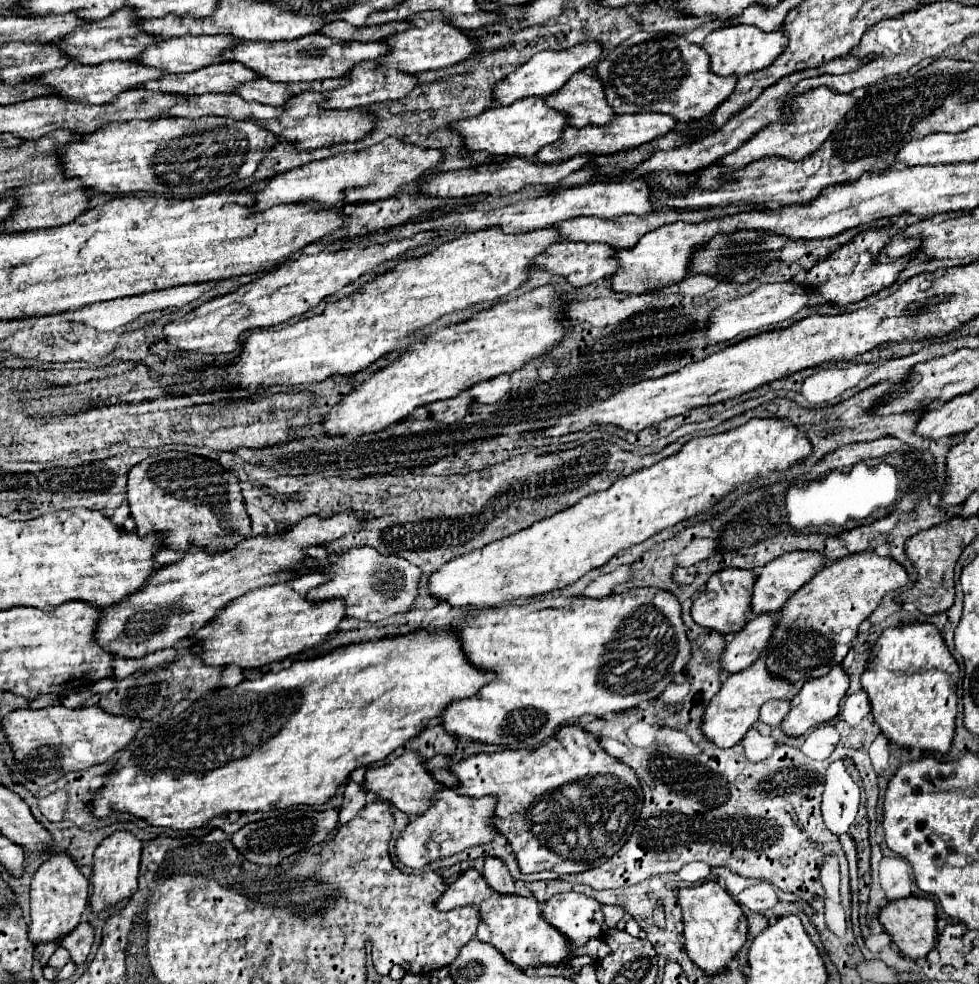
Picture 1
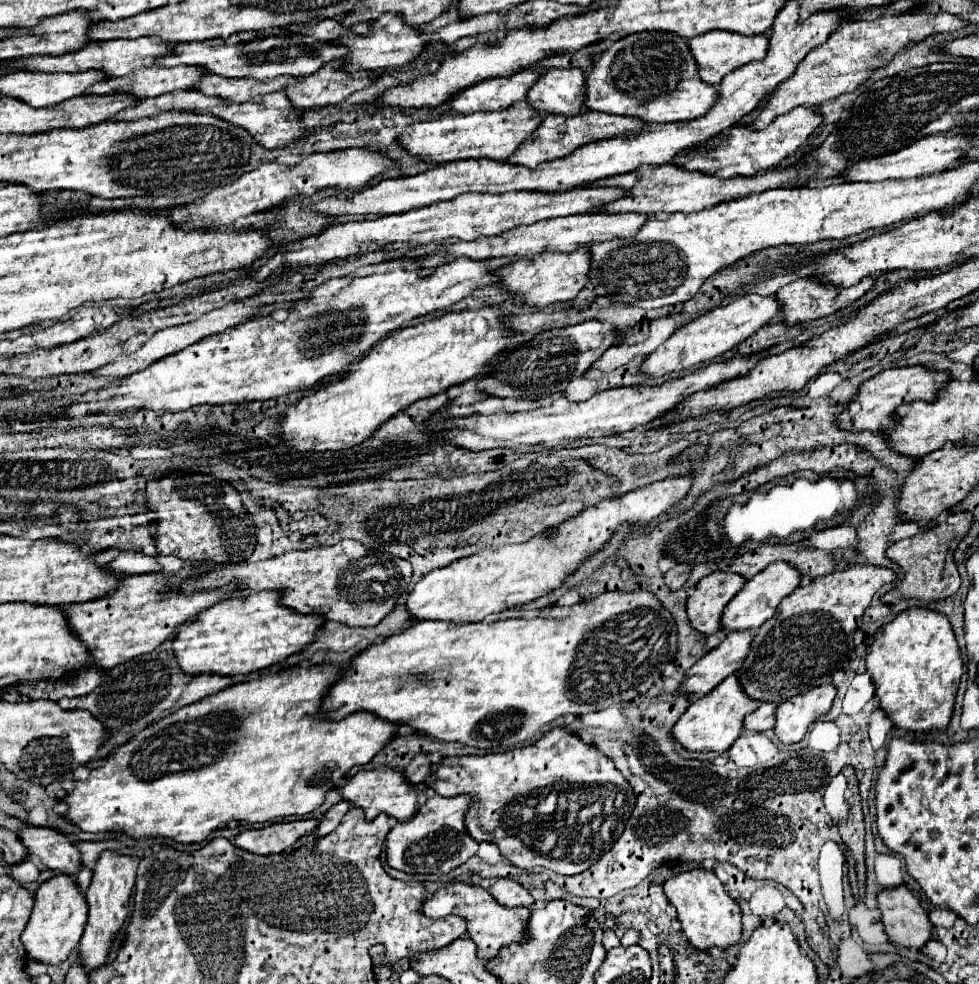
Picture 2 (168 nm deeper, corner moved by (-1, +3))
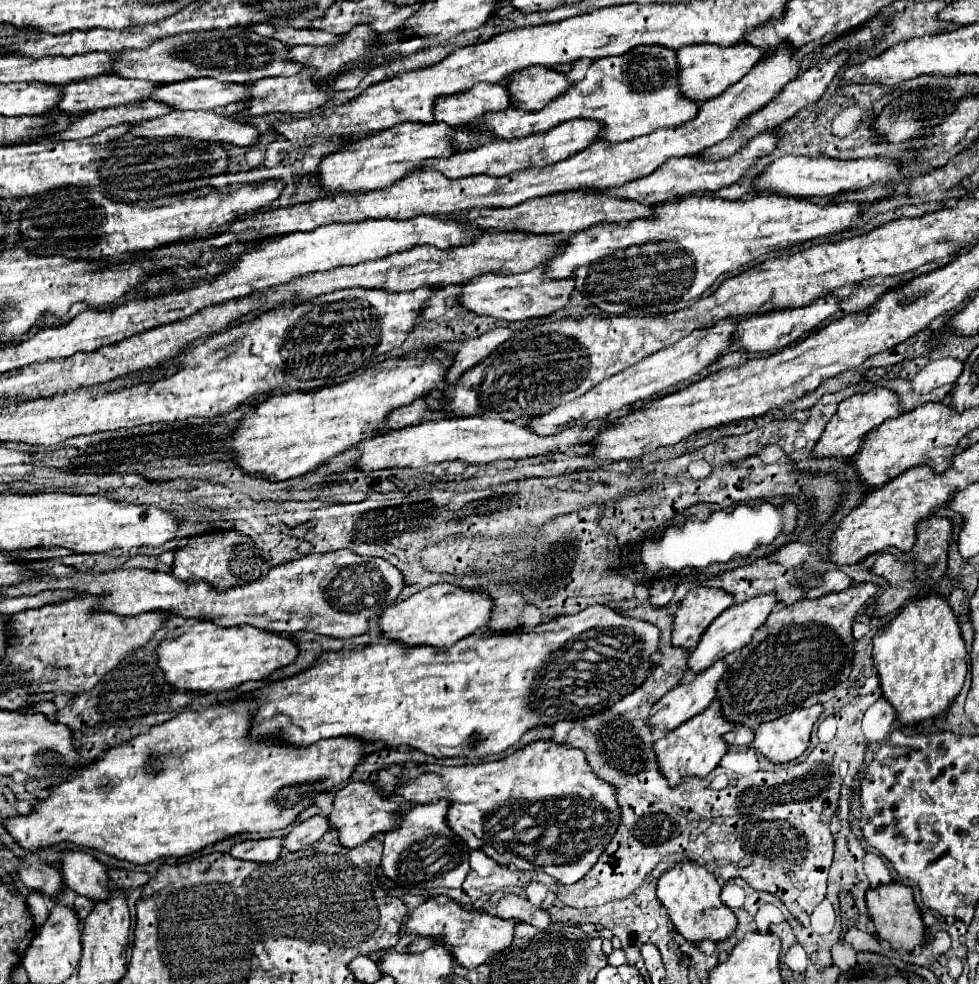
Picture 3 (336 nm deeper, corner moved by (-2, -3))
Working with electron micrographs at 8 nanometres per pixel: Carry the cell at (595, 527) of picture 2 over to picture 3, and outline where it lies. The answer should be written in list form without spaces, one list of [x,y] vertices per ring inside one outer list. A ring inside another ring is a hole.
[[[448,583],[430,585],[410,599],[390,605],[380,615],[380,631],[386,639],[392,639],[404,647],[430,645],[430,647],[452,647],[456,641],[478,633],[486,627],[492,611],[492,599],[478,595],[476,591],[466,591]]]

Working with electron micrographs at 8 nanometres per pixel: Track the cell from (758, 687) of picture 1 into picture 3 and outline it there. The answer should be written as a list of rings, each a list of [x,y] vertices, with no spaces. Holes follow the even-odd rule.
[[[716,699],[710,703],[708,709],[704,709],[700,715],[688,719],[688,723],[682,723],[678,729],[670,731],[662,739],[654,741],[652,749],[658,759],[660,773],[668,779],[670,787],[678,787],[682,779],[686,777],[706,777],[712,769],[718,767],[722,755],[728,751],[728,743],[722,739],[728,729],[734,729],[736,725],[728,725],[724,717],[720,717],[720,705],[716,705]]]

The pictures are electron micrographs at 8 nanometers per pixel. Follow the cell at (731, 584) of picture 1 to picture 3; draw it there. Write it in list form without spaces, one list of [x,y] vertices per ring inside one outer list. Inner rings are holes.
[[[696,587],[690,589],[680,601],[680,609],[674,613],[672,645],[682,649],[694,649],[708,629],[708,625],[728,607],[734,605],[734,597],[722,589]]]

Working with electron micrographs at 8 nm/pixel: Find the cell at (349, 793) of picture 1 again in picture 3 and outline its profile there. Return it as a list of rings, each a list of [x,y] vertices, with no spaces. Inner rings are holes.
[[[310,817],[308,821],[302,821],[300,825],[296,825],[290,833],[284,835],[284,849],[288,851],[298,851],[306,845],[316,843],[326,831],[330,829],[328,819],[326,817]]]

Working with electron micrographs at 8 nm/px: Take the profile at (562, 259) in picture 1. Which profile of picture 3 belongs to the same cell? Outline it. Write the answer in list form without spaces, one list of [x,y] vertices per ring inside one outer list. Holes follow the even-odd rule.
[[[540,267],[530,269],[518,275],[498,275],[498,273],[484,273],[472,279],[458,295],[458,303],[476,315],[490,315],[494,319],[504,321],[522,321],[530,317],[546,317],[556,309],[562,309],[570,293],[574,291],[574,279],[546,279]]]

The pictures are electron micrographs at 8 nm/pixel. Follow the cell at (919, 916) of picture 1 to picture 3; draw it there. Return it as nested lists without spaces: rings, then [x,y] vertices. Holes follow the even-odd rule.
[[[888,883],[888,885],[878,885],[874,889],[866,891],[866,907],[868,915],[876,925],[876,935],[882,937],[884,941],[890,943],[892,949],[904,949],[912,951],[916,945],[924,943],[924,933],[926,927],[920,919],[920,913],[916,909],[912,889],[904,883]]]

